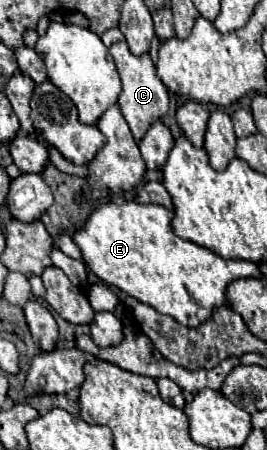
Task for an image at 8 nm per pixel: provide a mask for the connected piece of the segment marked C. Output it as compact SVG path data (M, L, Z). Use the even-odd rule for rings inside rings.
M117 41L109 47L109 53L113 55L113 61L117 65L117 71L121 75L123 81L123 91L119 95L119 107L121 113L135 137L135 141L139 141L143 137L143 133L149 129L149 125L157 119L161 119L167 109L169 109L169 91L167 87L159 81L159 77L155 75L155 65L149 57L149 53L143 55L133 55L129 51L129 45L125 41Z

